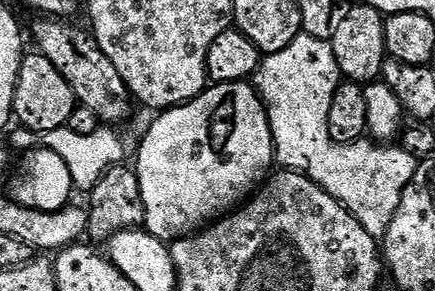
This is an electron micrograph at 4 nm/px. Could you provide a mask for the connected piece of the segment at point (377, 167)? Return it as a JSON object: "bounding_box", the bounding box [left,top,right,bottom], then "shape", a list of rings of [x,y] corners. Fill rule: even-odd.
{"bounding_box":[252,35,419,238],"shape":[[[298,35],[284,50],[269,53],[258,66],[252,77],[252,83],[258,90],[258,97],[266,108],[266,117],[274,139],[274,158],[283,169],[291,172],[303,172],[312,182],[316,182],[332,198],[336,198],[375,238],[385,237],[396,210],[400,210],[400,198],[412,182],[419,166],[419,160],[408,154],[400,146],[391,146],[386,142],[375,142],[370,138],[357,140],[354,144],[341,144],[328,134],[328,110],[332,98],[340,83],[340,73],[336,54],[328,40],[315,36]]]}

